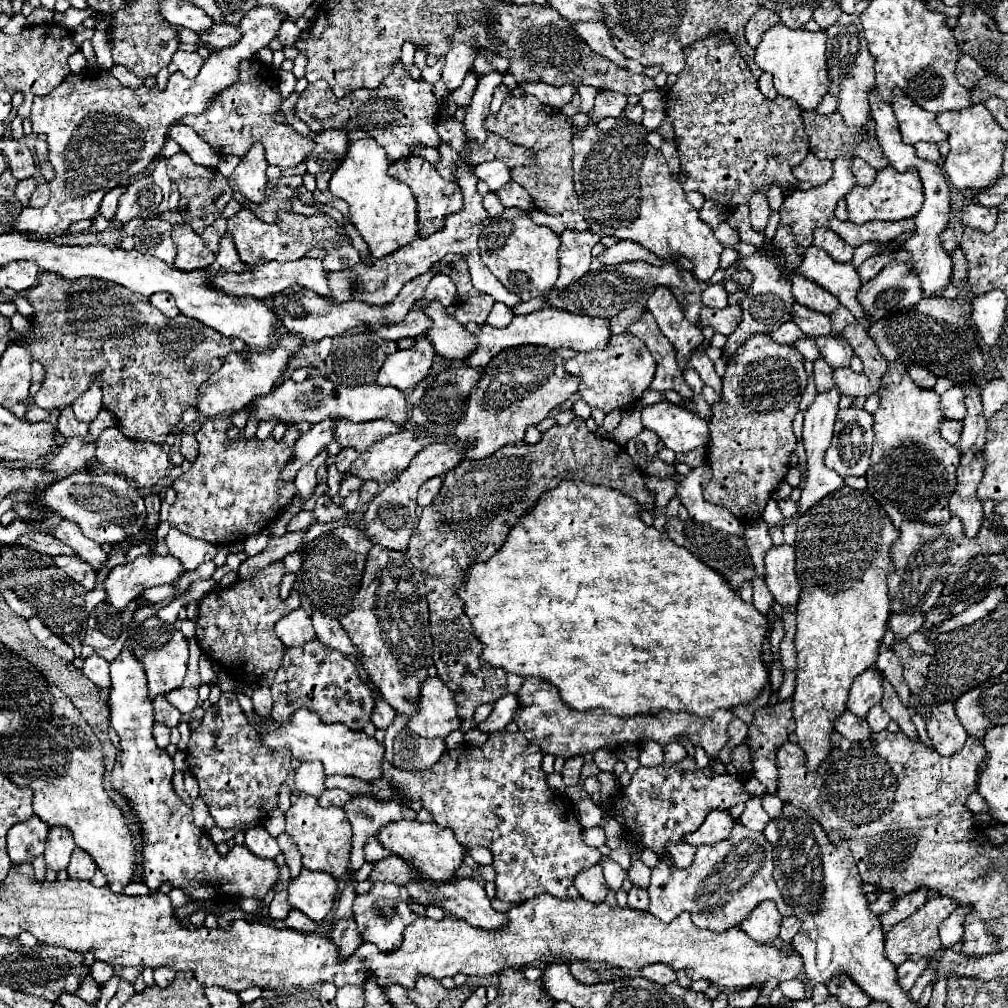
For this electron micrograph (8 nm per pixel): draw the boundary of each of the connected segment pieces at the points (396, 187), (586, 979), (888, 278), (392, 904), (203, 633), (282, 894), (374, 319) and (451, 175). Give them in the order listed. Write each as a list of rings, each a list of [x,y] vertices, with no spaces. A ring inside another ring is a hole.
[[[358,139],[350,141],[344,163],[336,169],[330,179],[332,195],[344,199],[350,207],[350,219],[362,239],[368,243],[372,257],[386,257],[398,247],[410,243],[418,237],[416,231],[416,199],[412,191],[392,179],[388,173],[388,159],[386,151],[374,143],[374,139]]]
[[[570,961],[570,971],[572,971],[572,975],[574,975],[580,983],[592,985],[592,983],[598,983],[598,981],[600,981],[600,979],[598,979],[598,971],[596,971],[592,965],[588,965],[588,963]]]
[[[890,263],[858,291],[858,303],[872,319],[890,311],[916,305],[922,299],[922,287],[908,263]]]
[[[374,883],[374,887],[358,895],[354,899],[354,919],[364,937],[364,941],[372,941],[380,951],[394,951],[400,945],[404,929],[418,919],[418,915],[408,907],[406,901],[400,899],[398,887],[394,883]],[[376,887],[392,887],[396,891],[396,901],[388,895],[374,897],[374,905],[370,905],[370,913],[360,911],[360,899],[368,899]]]
[[[272,563],[252,579],[236,581],[232,587],[212,589],[198,603],[200,617],[204,617],[204,623],[196,623],[198,645],[214,663],[230,663],[230,674],[243,683],[248,683],[250,677],[256,677],[256,681],[266,679],[272,683],[272,677],[280,667],[284,645],[280,639],[276,639],[274,623],[300,605],[296,591],[290,591],[286,599],[280,599],[278,589],[282,575],[284,565]]]
[[[278,891],[278,893],[274,893],[274,899],[272,899],[272,903],[270,903],[270,907],[268,907],[268,915],[272,917],[272,919],[286,919],[288,917],[288,913],[290,913],[290,903],[288,903],[288,893],[286,891]]]
[[[438,263],[432,265],[426,273],[414,277],[412,281],[408,281],[402,291],[398,293],[398,297],[392,303],[386,305],[370,305],[364,301],[346,301],[346,303],[336,303],[330,299],[324,299],[320,295],[316,295],[316,291],[310,289],[298,289],[292,293],[276,293],[272,297],[274,301],[274,311],[276,315],[282,319],[282,325],[286,327],[286,331],[308,339],[308,341],[320,341],[322,337],[334,337],[340,335],[352,327],[364,327],[364,325],[382,325],[382,323],[396,323],[400,319],[404,319],[404,315],[412,309],[412,305],[424,297],[424,287],[428,285],[428,281],[436,275],[438,271]]]
[[[440,143],[440,151],[442,151],[442,161],[440,165],[436,167],[436,171],[448,179],[448,181],[454,181],[456,179],[456,171],[458,171],[458,155],[450,151],[450,147],[446,143]]]

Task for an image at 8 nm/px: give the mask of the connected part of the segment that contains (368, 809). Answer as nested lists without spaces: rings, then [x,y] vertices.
[[[352,797],[344,811],[348,821],[352,823],[352,853],[350,853],[350,871],[356,873],[364,865],[364,841],[368,835],[376,835],[376,831],[392,821],[416,820],[417,813],[410,807],[402,807],[396,801],[380,801],[372,797]]]

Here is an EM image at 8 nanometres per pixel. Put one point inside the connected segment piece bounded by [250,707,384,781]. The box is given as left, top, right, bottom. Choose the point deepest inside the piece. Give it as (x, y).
(343, 752)

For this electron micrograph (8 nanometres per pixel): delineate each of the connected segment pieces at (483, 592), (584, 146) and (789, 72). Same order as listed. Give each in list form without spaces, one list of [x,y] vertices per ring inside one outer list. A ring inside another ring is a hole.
[[[562,481],[556,489],[542,493],[536,505],[538,507],[530,515],[526,515],[520,525],[516,523],[512,527],[506,543],[492,555],[492,559],[470,567],[466,585],[458,589],[458,595],[464,601],[464,611],[472,621],[474,635],[484,645],[484,661],[488,661],[494,667],[502,667],[506,673],[516,673],[522,677],[542,677],[550,681],[560,689],[560,697],[564,699],[564,703],[572,705],[578,711],[602,707],[622,717],[638,713],[656,715],[660,711],[684,711],[702,719],[712,719],[716,709],[734,709],[738,705],[746,705],[758,699],[762,689],[770,685],[768,667],[762,661],[762,645],[770,627],[768,615],[760,613],[754,605],[746,603],[740,597],[740,593],[734,591],[728,585],[728,581],[720,577],[718,571],[712,571],[686,547],[672,543],[672,539],[668,539],[664,531],[646,525],[640,519],[638,503],[634,503],[630,497],[622,495],[616,489],[588,485],[584,481]]]
[[[606,117],[596,125],[584,127],[574,137],[574,185],[580,195],[580,215],[592,227],[592,233],[612,235],[616,239],[630,239],[644,249],[652,251],[660,259],[686,257],[694,265],[698,281],[708,283],[714,271],[720,267],[722,243],[714,237],[714,231],[698,217],[698,211],[686,201],[686,191],[670,175],[668,163],[658,149],[646,141],[646,127],[624,117]]]
[[[778,23],[764,31],[754,61],[774,77],[774,89],[778,95],[790,97],[802,109],[814,109],[822,97],[828,93],[828,75],[826,75],[826,33],[810,33],[806,29],[788,29]]]

